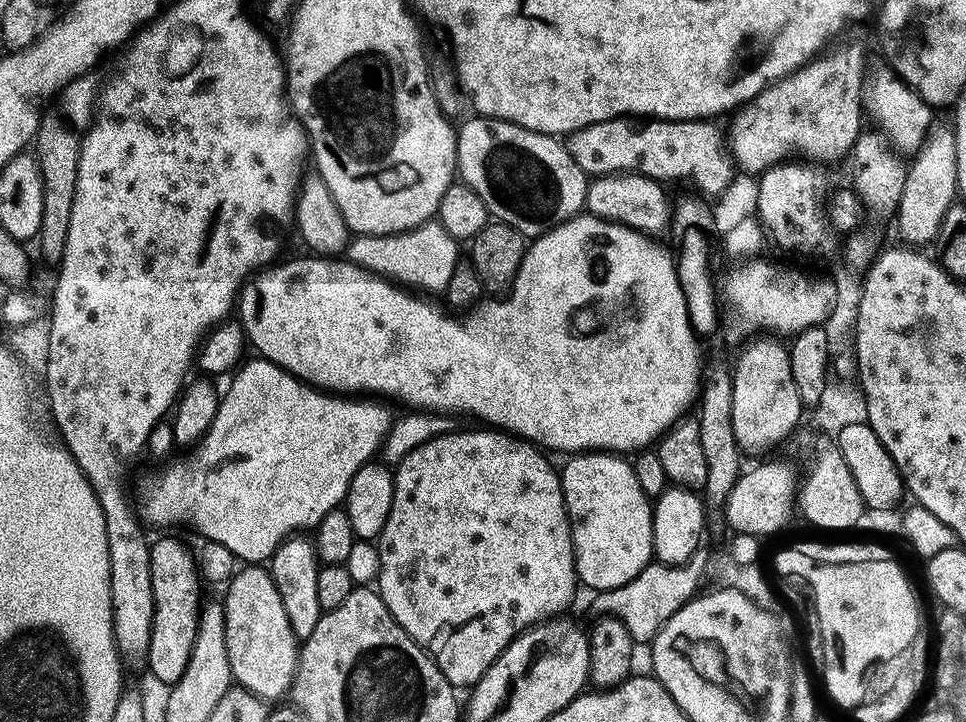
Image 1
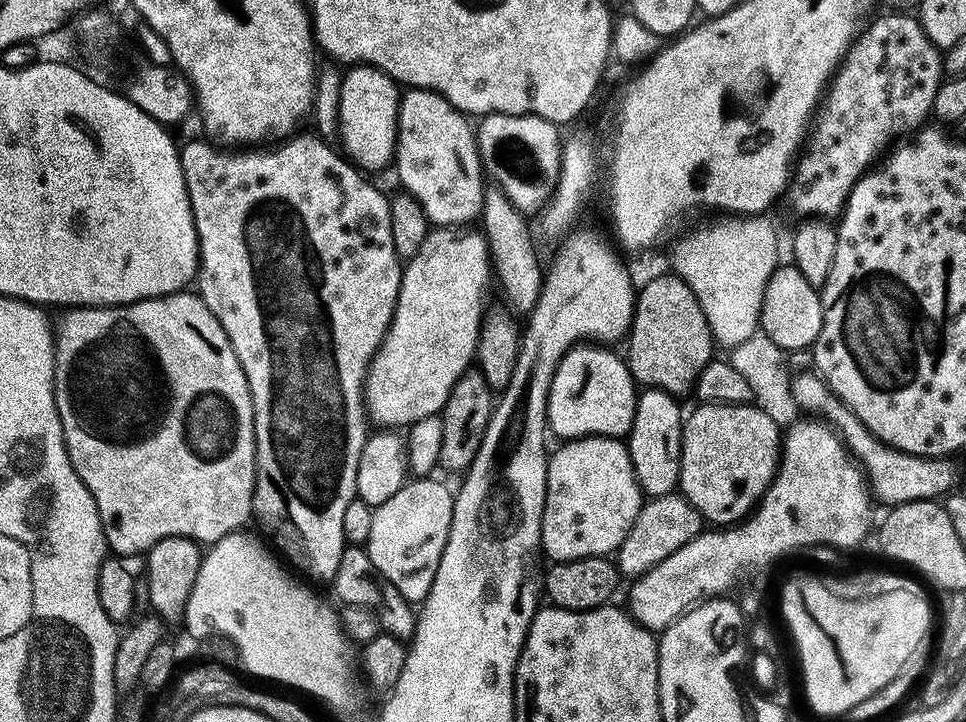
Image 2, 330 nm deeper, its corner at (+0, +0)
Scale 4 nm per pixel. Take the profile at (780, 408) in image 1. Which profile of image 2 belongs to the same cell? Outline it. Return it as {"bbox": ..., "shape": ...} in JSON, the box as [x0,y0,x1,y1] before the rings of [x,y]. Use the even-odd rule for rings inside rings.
{"bbox":[760,264,824,350],"shape":[[[794,264],[779,265],[763,294],[760,311],[762,331],[782,350],[811,349],[822,330],[823,317],[824,308],[821,306],[819,291]]]}

